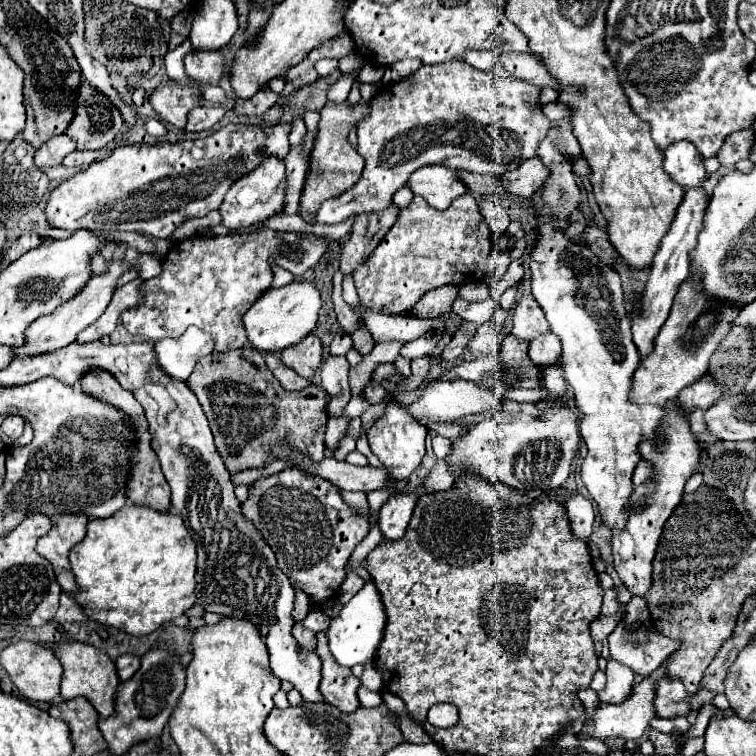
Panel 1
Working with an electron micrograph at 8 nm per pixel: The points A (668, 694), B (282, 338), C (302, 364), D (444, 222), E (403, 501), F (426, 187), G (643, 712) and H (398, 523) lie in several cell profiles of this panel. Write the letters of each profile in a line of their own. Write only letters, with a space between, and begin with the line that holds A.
A
B
C
D
E H
F
G

